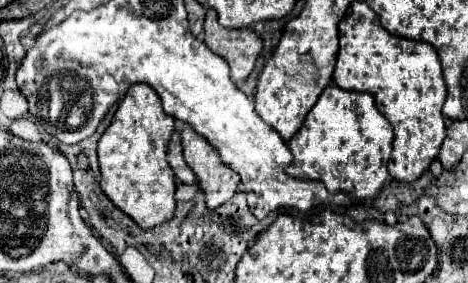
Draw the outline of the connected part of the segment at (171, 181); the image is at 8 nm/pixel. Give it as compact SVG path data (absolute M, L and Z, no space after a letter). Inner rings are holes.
M133 84L119 102L113 122L97 142L101 190L145 230L161 226L175 212L175 174L165 158L173 128L175 120L165 116L157 92L151 86Z

